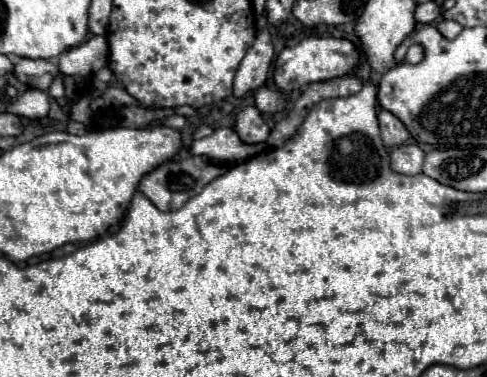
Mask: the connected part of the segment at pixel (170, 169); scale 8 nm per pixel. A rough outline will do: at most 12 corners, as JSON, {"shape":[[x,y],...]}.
{"shape":[[211,157],[167,161],[139,191],[161,211],[179,209],[229,169]]}

